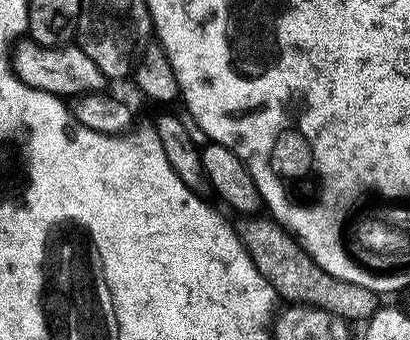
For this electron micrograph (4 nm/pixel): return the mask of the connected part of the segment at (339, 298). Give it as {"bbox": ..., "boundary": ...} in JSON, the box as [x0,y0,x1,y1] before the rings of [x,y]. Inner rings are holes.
{"bbox":[234,216,378,323],"boundary":[[[244,216],[234,226],[249,256],[254,260],[258,272],[266,276],[281,299],[285,303],[312,306],[316,310],[325,310],[349,323],[363,323],[371,318],[378,308],[378,295],[370,288],[362,288],[362,284],[350,284],[350,280],[338,280],[338,276],[330,276],[308,255],[304,247],[271,217]]]}

